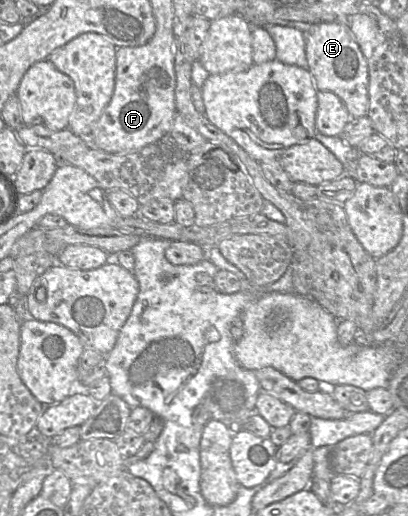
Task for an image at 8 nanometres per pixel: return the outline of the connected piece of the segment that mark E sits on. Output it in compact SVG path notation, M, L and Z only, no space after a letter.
M321 21L305 32L305 55L308 71L318 91L336 94L351 118L368 115L368 65L349 28L341 23Z

